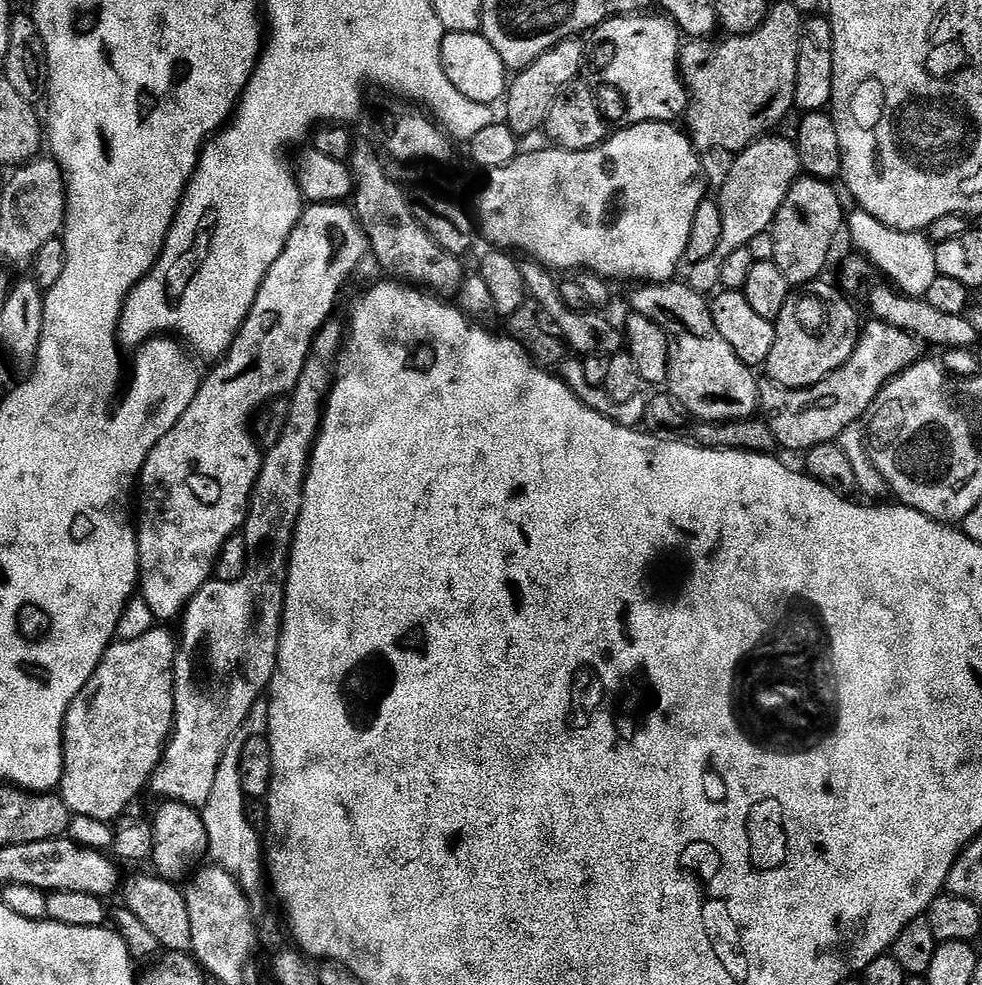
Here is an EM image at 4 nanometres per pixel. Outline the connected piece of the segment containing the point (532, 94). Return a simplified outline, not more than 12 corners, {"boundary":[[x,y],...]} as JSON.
{"boundary":[[563,40],[511,77],[506,123],[543,129],[558,90],[581,75],[586,44]]}

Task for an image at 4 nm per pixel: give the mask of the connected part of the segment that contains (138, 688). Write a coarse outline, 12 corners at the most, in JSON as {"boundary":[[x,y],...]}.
{"boundary":[[178,640],[113,642],[64,719],[69,813],[115,822],[172,735]]}

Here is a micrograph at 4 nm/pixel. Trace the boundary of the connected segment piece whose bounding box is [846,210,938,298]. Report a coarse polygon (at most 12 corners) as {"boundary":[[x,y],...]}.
{"boundary":[[846,216],[857,253],[906,296],[927,297],[938,275],[924,232]]}

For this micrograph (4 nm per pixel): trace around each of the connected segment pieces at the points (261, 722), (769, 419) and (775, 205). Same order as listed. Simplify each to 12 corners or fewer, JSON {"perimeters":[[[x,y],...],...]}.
{"perimeters":[[[260,699],[236,731],[202,806],[208,854],[268,915],[263,841],[246,814],[242,749],[267,735]],[[872,318],[809,388],[759,385],[781,449],[839,441],[916,363],[915,336]],[[761,137],[718,195],[721,241],[686,282],[706,296],[723,262],[771,229],[799,179],[795,143]]]}

